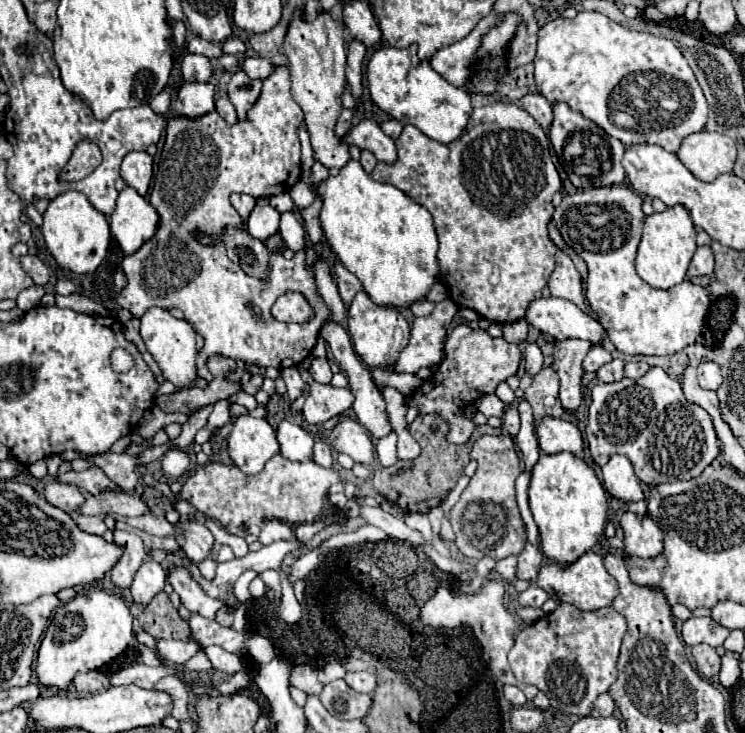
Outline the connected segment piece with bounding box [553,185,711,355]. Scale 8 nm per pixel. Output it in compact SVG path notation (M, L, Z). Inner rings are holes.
M611 185L611 187L589 187L583 191L567 193L563 195L563 201L559 207L555 207L553 221L565 239L565 243L587 263L589 275L585 279L585 297L597 317L597 321L603 325L607 339L615 345L617 351L623 351L627 355L673 355L687 345L695 343L702 334L706 324L706 317L711 303L711 285L693 285L691 281L685 281L673 291L657 291L649 287L635 271L635 247L641 239L643 229L643 211L641 211L643 199L639 193L635 193L627 185Z

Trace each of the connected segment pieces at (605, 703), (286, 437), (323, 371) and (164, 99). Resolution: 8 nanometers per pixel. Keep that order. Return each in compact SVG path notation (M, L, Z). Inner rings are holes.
M601 693L591 709L591 715L593 717L609 717L609 715L613 715L613 711L615 711L615 701L613 701L611 693Z
M281 421L277 427L277 441L281 445L281 455L291 461L313 459L313 437L295 423Z
M315 359L311 369L309 369L311 377L317 381L317 383L329 383L331 381L331 369L329 369L329 363L325 359Z
M161 91L161 93L151 101L151 109L153 109L155 113L165 115L165 113L169 111L171 99L173 99L173 91Z

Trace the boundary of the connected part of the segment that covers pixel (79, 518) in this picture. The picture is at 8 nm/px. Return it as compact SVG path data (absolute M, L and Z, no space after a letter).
M73 515L73 521L77 523L77 527L85 533L91 535L103 535L107 531L105 523L101 517L85 517L85 515Z

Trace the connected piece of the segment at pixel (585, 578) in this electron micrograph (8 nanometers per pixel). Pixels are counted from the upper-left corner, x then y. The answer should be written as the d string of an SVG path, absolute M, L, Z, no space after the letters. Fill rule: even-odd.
M587 551L583 557L579 557L571 565L549 563L549 565L541 567L537 585L541 589L545 589L547 593L557 595L557 599L561 603L571 603L571 605L575 605L575 607L579 607L583 611L595 611L595 609L607 607L607 605L611 605L611 601L617 595L615 579L605 571L603 559L597 553L593 553L593 551Z

